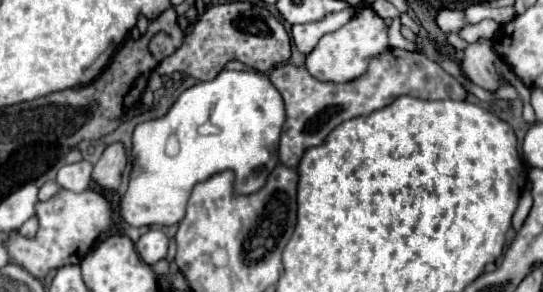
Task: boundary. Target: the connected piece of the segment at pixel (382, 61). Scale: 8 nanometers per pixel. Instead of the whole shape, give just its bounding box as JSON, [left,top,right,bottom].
[268,49,468,169]

